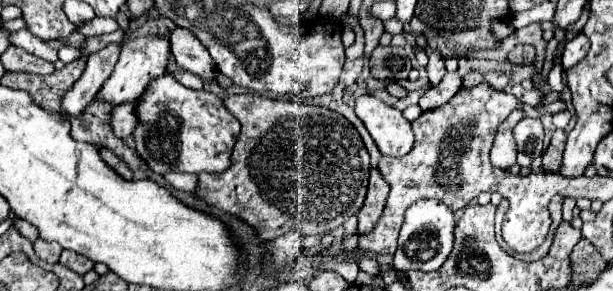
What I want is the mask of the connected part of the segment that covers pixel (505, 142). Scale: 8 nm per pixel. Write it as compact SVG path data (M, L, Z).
M514 111L500 123L492 151L490 151L492 165L508 169L516 163L516 143L514 143L514 137L512 137L512 129L516 127L516 123L520 119L522 119L522 111Z

